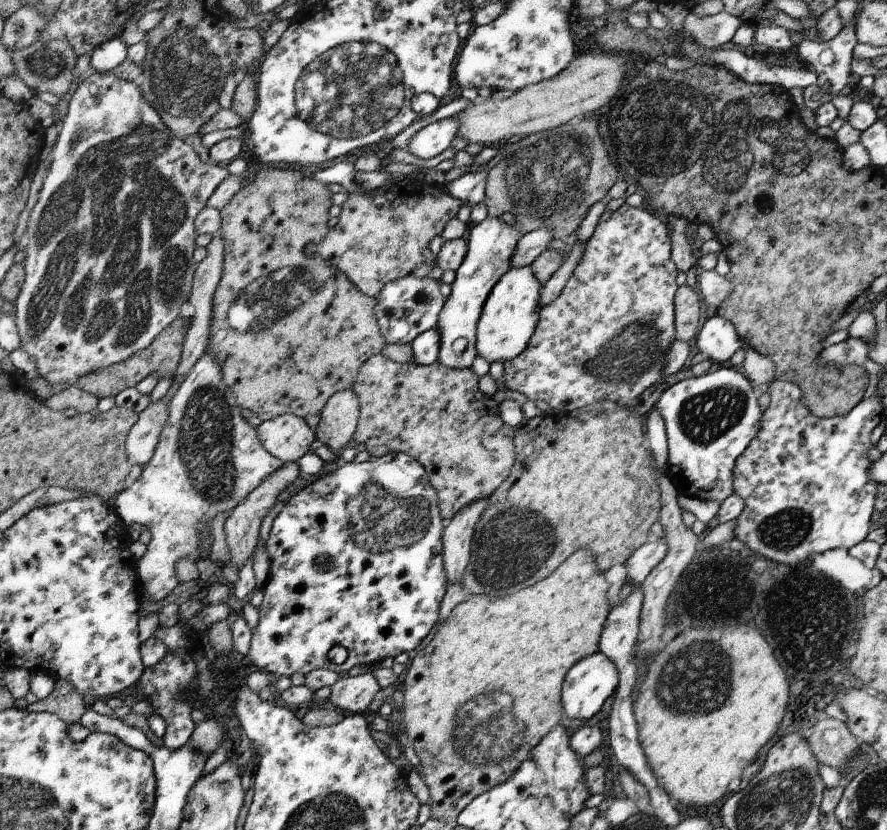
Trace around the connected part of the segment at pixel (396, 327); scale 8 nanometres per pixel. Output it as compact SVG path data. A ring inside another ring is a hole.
M408 275L386 285L384 290L376 296L375 308L377 323L381 327L386 343L412 343L418 335L437 326L445 304L445 298L440 293L441 285L440 280L437 281L428 275L425 277Z

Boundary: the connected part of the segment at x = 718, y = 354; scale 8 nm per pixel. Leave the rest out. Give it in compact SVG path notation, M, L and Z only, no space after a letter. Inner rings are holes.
M718 314L708 318L696 336L698 350L713 362L726 362L743 346L735 326Z

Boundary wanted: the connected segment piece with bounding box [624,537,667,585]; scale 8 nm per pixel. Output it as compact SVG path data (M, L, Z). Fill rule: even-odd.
M664 537L653 538L650 544L643 544L624 563L627 572L625 582L628 585L642 583L666 553L667 542Z

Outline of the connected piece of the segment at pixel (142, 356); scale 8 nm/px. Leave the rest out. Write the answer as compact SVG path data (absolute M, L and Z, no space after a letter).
M184 317L175 320L144 351L137 352L136 355L132 355L128 360L117 365L112 365L98 372L89 373L86 377L82 377L76 382L76 384L81 389L87 390L101 399L106 396L119 395L123 390L135 387L141 380L144 380L146 376L153 372L159 372L161 378L166 375L174 378L183 353L185 336L188 330L187 322L188 320L184 320Z

